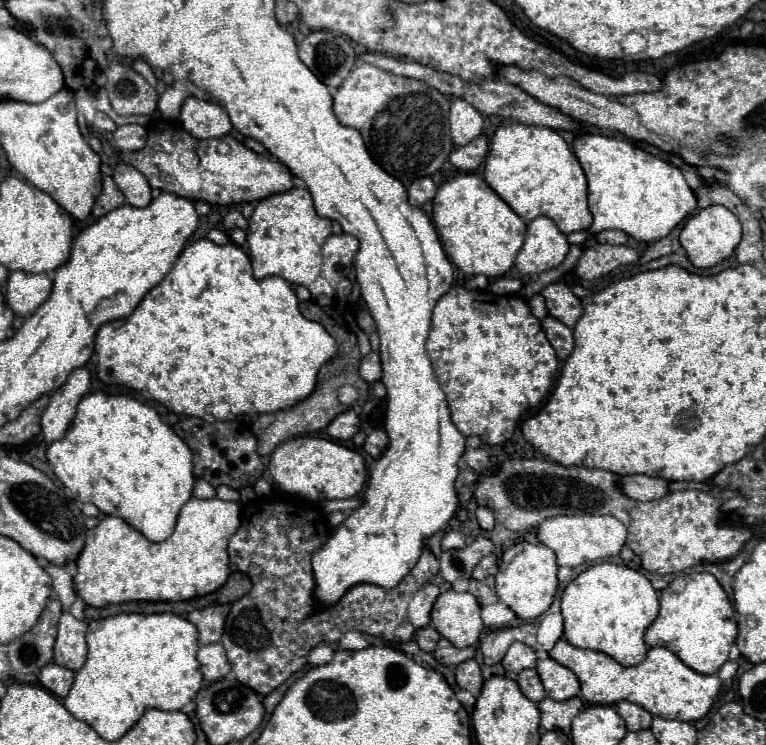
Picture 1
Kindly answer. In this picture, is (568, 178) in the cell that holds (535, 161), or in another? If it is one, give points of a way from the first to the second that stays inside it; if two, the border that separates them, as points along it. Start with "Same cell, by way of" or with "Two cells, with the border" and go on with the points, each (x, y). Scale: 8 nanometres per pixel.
Same cell, by way of (543, 164), (562, 170)

